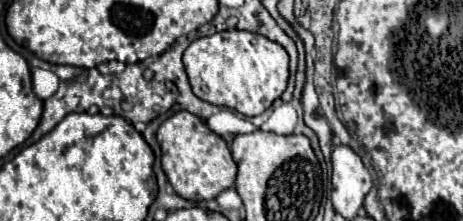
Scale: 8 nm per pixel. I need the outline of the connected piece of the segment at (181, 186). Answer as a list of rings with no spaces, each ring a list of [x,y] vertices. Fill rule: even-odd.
[[[178,111],[160,125],[156,137],[162,147],[162,169],[180,197],[190,201],[210,201],[234,185],[236,163],[228,145],[222,137],[212,133],[200,117]]]

